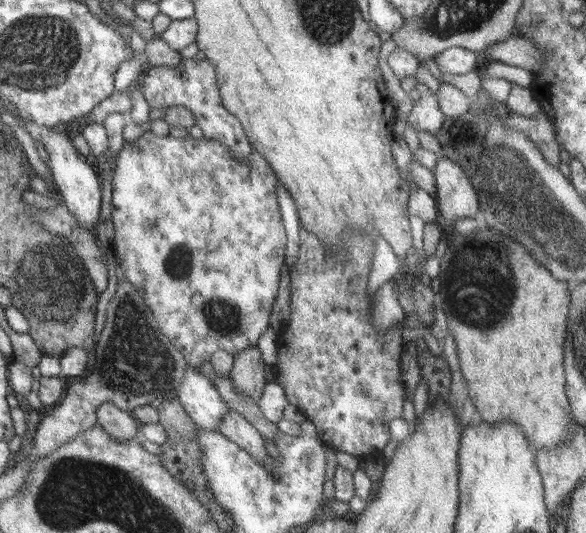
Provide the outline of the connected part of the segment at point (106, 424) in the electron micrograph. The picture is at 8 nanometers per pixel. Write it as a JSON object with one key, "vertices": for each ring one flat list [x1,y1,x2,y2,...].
{"vertices":[[102,403,97,411,98,423,106,429,114,439,127,443,136,438,141,422,136,420,130,412,119,409,112,403]]}

